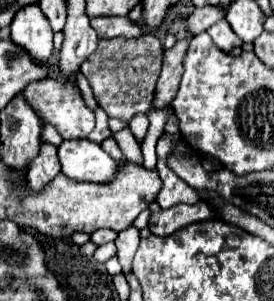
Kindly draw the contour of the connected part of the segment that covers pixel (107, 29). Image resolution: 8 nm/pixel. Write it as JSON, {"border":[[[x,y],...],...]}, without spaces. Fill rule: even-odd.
{"border":[[[94,18],[92,28],[98,32],[98,38],[138,38],[142,36],[142,28],[130,22],[130,18]]]}

